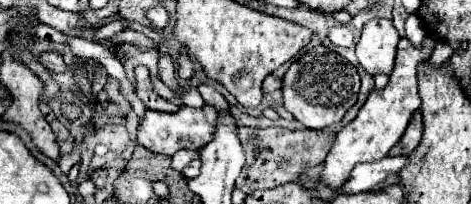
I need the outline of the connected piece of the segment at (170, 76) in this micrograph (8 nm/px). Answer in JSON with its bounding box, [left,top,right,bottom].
[160,55,180,91]

